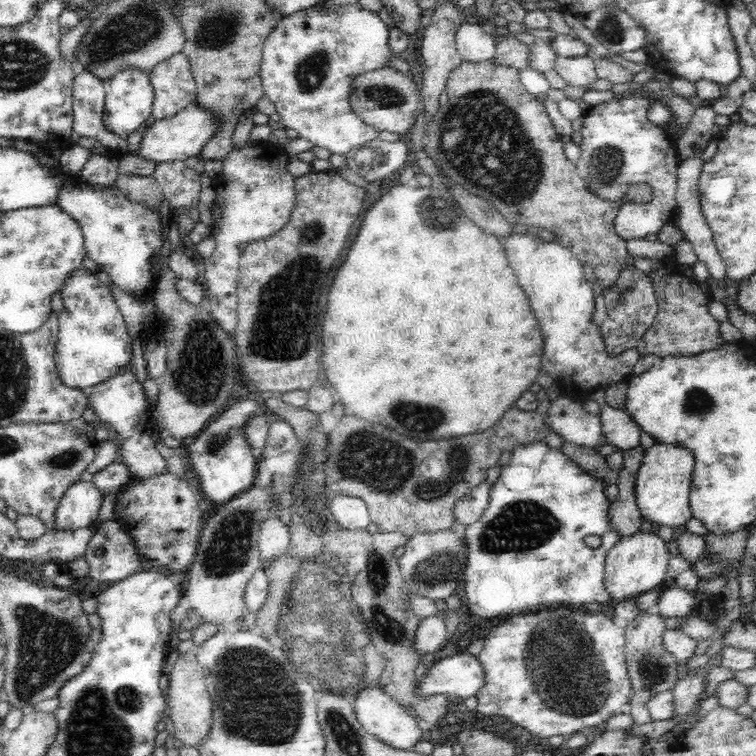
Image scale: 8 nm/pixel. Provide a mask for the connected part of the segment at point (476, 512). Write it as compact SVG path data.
M484 480L476 488L470 490L466 496L458 499L453 508L453 520L460 522L460 524L466 524L466 526L480 520L489 503L489 490L491 486Z

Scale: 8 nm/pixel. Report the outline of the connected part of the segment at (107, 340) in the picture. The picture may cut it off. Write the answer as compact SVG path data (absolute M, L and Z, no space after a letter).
M80 267L65 280L59 293L63 309L58 312L59 333L54 360L62 384L87 390L117 375L118 371L125 371L133 357L132 347L124 317L110 287L102 284L95 274Z

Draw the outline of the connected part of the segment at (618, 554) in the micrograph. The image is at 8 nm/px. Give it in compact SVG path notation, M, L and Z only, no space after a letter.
M638 532L622 537L605 558L605 587L616 602L633 599L656 586L665 585L666 568L670 552L664 540L652 532Z

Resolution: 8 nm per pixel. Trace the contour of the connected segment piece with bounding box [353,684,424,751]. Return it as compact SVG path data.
M371 684L356 694L353 698L353 709L365 731L392 748L403 751L414 749L414 745L420 741L424 733L418 727L416 717L408 714L402 705L392 700L378 685Z

